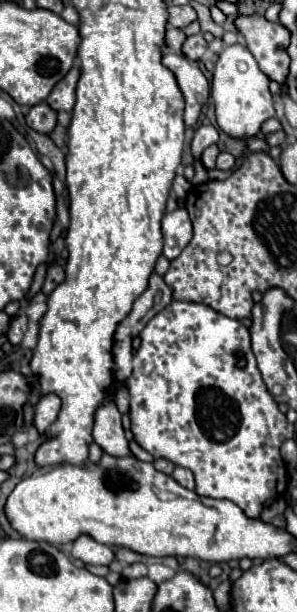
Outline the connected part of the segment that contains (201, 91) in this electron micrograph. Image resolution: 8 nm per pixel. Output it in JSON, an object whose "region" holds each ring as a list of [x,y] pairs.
{"region":[[[166,53],[162,63],[176,75],[176,81],[184,93],[186,99],[186,113],[184,113],[184,123],[186,127],[194,127],[200,115],[202,105],[210,97],[210,83],[200,71],[198,65],[190,63],[186,57]]]}

